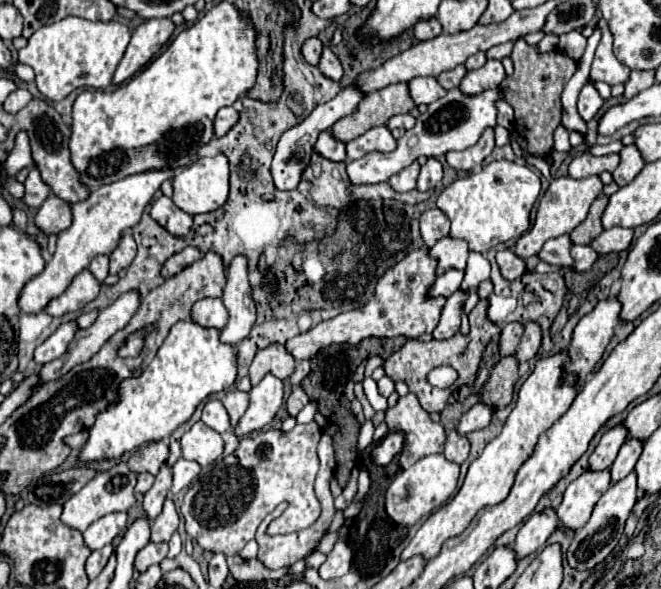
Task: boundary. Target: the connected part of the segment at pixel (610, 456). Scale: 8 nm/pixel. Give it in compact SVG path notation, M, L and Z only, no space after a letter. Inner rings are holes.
M617 424L617 426L609 428L601 436L597 448L593 450L593 454L589 458L589 468L591 470L609 468L613 464L617 452L619 452L619 448L625 444L625 440L627 440L627 428L625 428L625 424Z

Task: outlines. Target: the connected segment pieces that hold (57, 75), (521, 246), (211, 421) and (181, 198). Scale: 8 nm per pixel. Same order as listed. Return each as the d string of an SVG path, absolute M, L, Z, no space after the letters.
M67 16L67 20L35 30L27 40L27 46L19 50L19 62L35 70L39 92L47 100L59 102L77 88L105 90L111 84L113 72L121 62L129 40L131 32L121 22L89 22L79 16Z
M563 176L563 178L557 178L549 184L549 188L545 190L541 202L539 202L539 210L537 210L537 220L535 224L531 226L529 232L525 232L517 244L515 244L515 254L523 260L527 260L529 256L537 254L541 250L541 246L549 240L549 238L557 238L557 236L563 236L563 234L569 234L575 226L579 226L587 212L589 212L589 206L591 202L599 196L603 184L599 180L599 176L589 176L589 178L583 178L583 180L573 180L569 176Z
M209 400L205 406L203 406L203 416L201 420L211 426L213 430L217 430L219 434L231 430L231 424L229 424L229 414L225 410L225 406L219 402L219 400Z
M217 154L213 158L201 158L199 162L181 168L173 178L173 204L191 216L221 208L227 200L227 194L229 194L229 164L223 154Z

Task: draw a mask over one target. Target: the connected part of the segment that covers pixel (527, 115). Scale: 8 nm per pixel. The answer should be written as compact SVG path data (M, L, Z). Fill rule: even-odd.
M523 38L515 40L513 50L511 50L511 60L513 60L515 72L511 76L505 76L505 80L499 88L503 88L505 102L511 104L511 108L515 110L515 130L519 136L523 136L523 140L527 144L527 152L537 158L547 158L553 152L553 132L561 124L561 92L563 92L565 84L569 82L569 78L575 74L577 62L559 50L539 52L537 46L527 44Z

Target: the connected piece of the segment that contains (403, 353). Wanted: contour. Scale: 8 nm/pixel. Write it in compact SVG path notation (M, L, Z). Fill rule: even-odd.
M479 300L477 306L469 312L469 334L461 334L457 332L455 336L447 338L447 340L429 340L429 342L419 342L419 340L407 340L397 352L393 352L383 368L387 372L387 376L391 376L395 382L405 382L409 386L409 390L417 396L419 404L431 414L431 412L441 412L445 406L447 406L447 400L451 396L451 392L463 384L473 384L475 382L475 374L477 374L477 368L479 368L479 362L481 362L481 354L485 350L485 346L491 342L493 334L499 334L501 328L497 324L493 324L489 318L487 318L487 306L489 302L487 300ZM437 366L451 366L457 370L459 378L455 380L455 384L451 388L435 388L429 384L427 380L427 374L437 368Z

